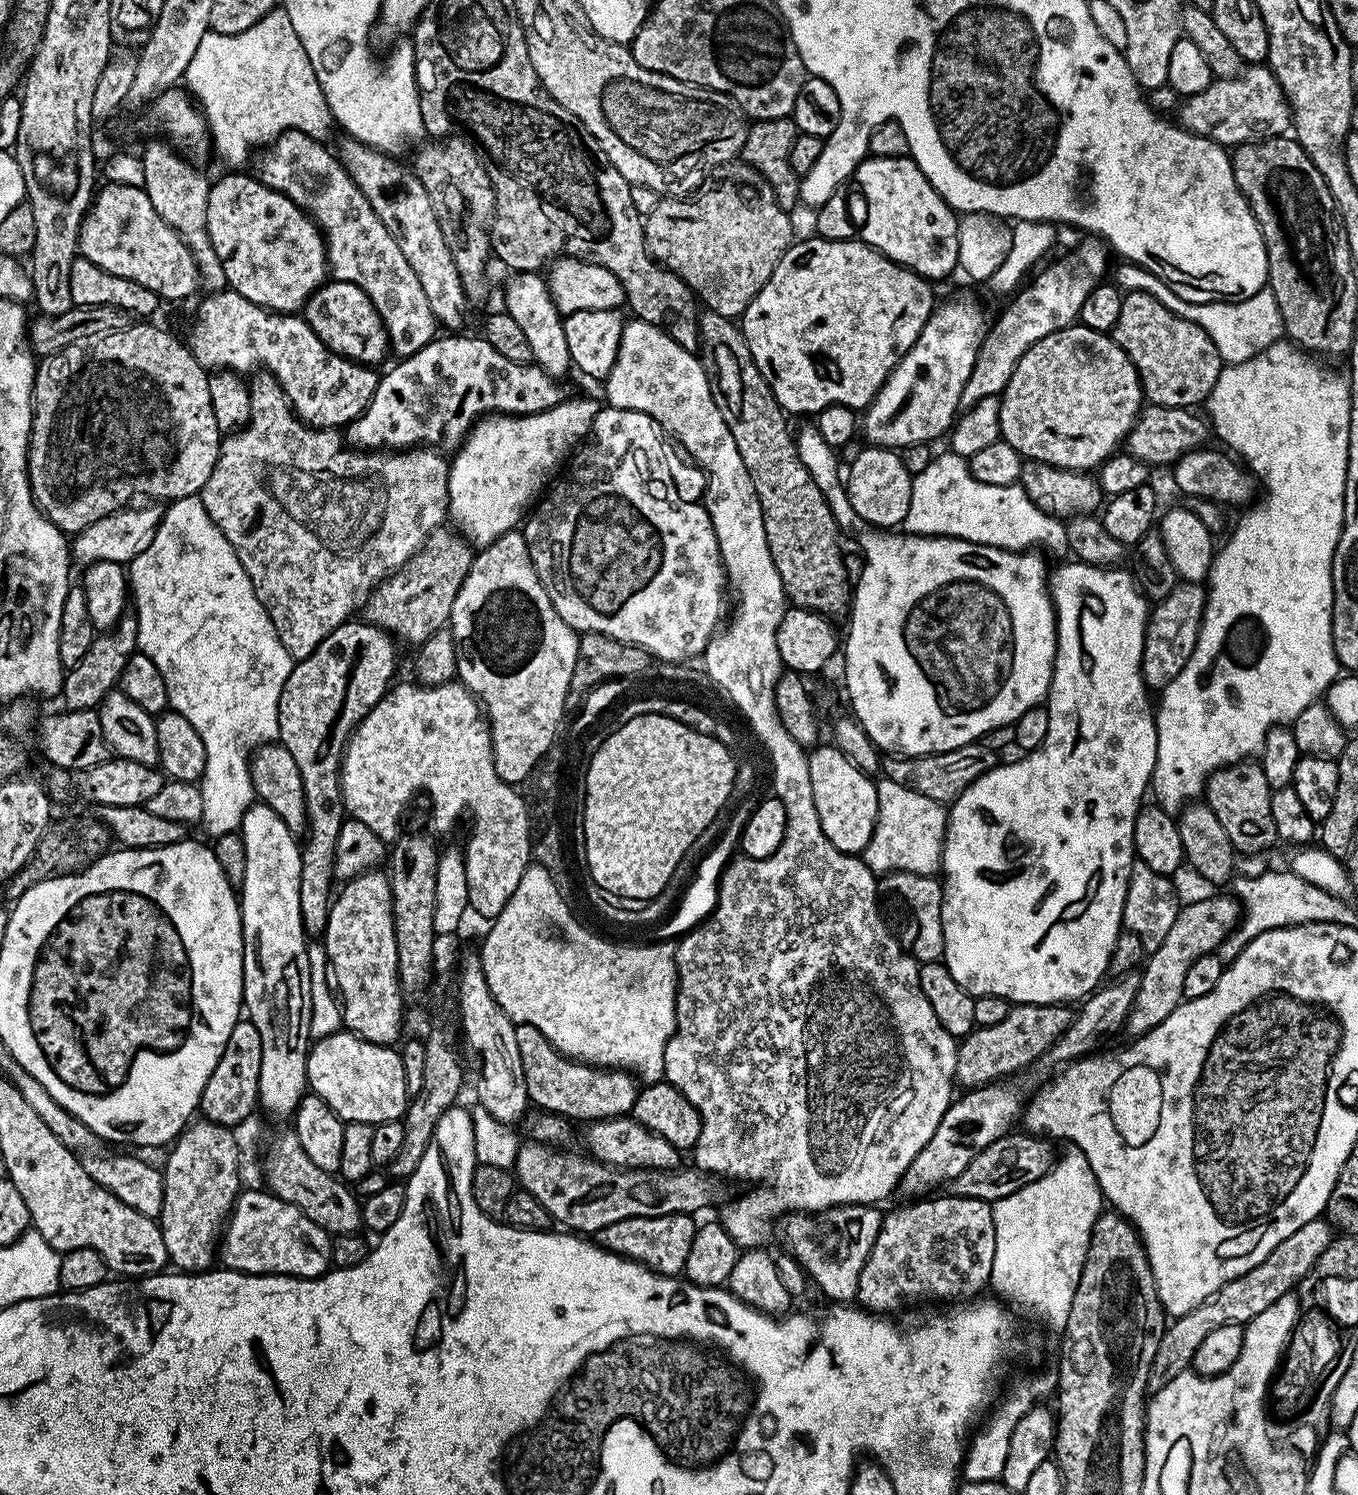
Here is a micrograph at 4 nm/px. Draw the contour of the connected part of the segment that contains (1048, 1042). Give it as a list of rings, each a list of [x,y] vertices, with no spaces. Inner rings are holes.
[[[1017,1004],[1009,1007],[1006,1018],[989,1028],[976,1028],[970,1035],[959,1041],[956,1053],[956,1079],[965,1089],[983,1088],[985,1084],[999,1081],[1001,1078],[1011,1077],[1019,1068],[1027,1064],[1035,1065],[1042,1054],[1046,1054],[1064,1036],[1074,1015],[1071,1007],[1062,1004]]]

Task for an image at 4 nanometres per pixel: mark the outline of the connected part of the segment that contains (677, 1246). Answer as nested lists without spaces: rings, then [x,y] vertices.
[[[687,1212],[662,1214],[654,1218],[622,1218],[622,1222],[602,1226],[602,1230],[595,1232],[594,1240],[608,1252],[635,1260],[664,1276],[679,1277],[686,1266],[686,1254],[690,1254],[690,1242],[694,1242],[698,1227],[697,1221],[692,1220],[695,1219]]]

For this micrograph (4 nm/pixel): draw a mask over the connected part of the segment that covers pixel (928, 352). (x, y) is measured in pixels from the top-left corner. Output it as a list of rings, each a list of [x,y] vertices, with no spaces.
[[[948,300],[944,305],[933,307],[932,317],[926,322],[926,326],[922,330],[922,334],[918,334],[916,344],[911,350],[903,356],[902,359],[896,364],[896,369],[888,375],[888,380],[878,390],[878,394],[872,399],[872,403],[862,412],[862,436],[864,436],[869,445],[877,448],[891,448],[893,450],[899,450],[910,446],[911,444],[928,444],[936,440],[940,435],[947,433],[951,429],[958,413],[961,411],[960,399],[962,398],[962,390],[966,386],[966,378],[970,378],[970,370],[974,370],[974,362],[976,361],[976,355],[978,350],[982,346],[984,341],[984,333],[986,331],[986,320],[984,324],[984,312],[975,304],[972,300]]]

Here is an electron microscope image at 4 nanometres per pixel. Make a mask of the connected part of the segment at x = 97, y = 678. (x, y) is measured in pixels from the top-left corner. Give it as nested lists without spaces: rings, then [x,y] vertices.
[[[125,611],[120,620],[106,632],[96,635],[94,642],[90,642],[90,650],[86,650],[82,662],[78,666],[67,669],[64,673],[64,687],[62,689],[63,707],[71,710],[99,709],[100,704],[119,685],[122,670],[126,662],[138,651],[138,622],[135,611]]]

